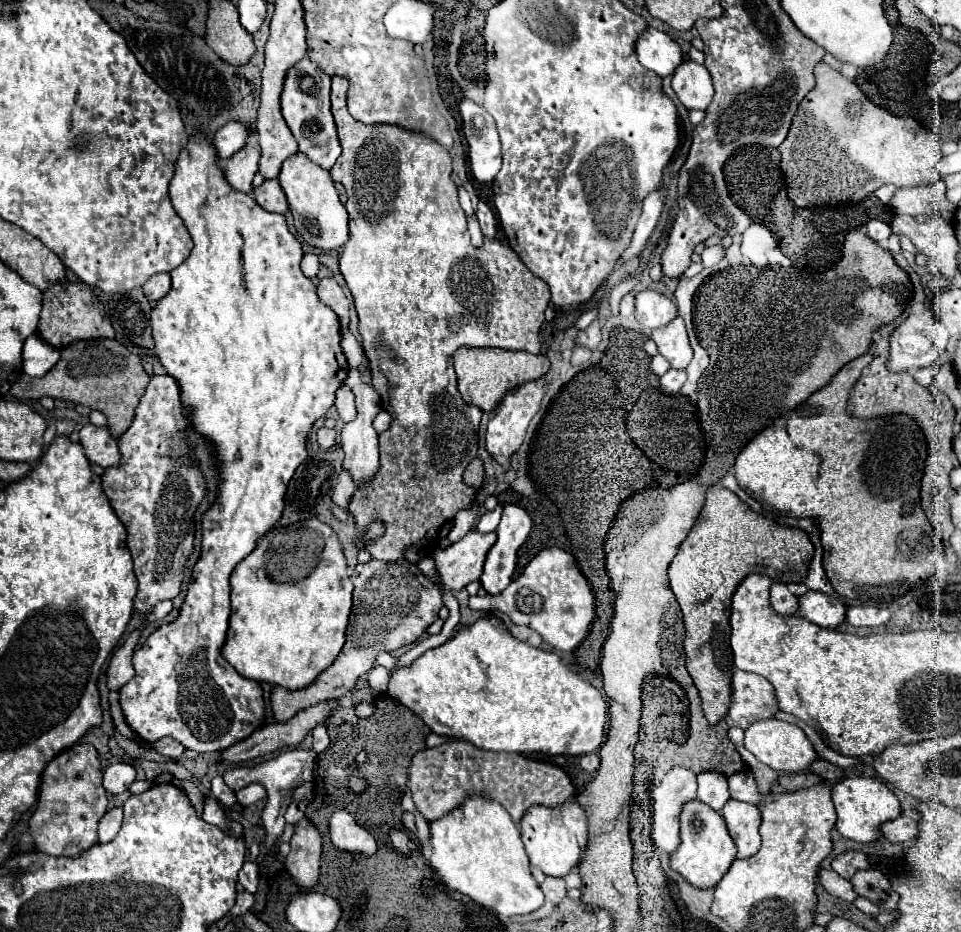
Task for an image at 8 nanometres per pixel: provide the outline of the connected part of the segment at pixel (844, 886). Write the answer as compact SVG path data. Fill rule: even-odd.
M820 871L820 883L826 887L828 893L834 897L840 897L844 901L854 901L858 895L852 889L852 883L844 877L840 877L836 871Z

